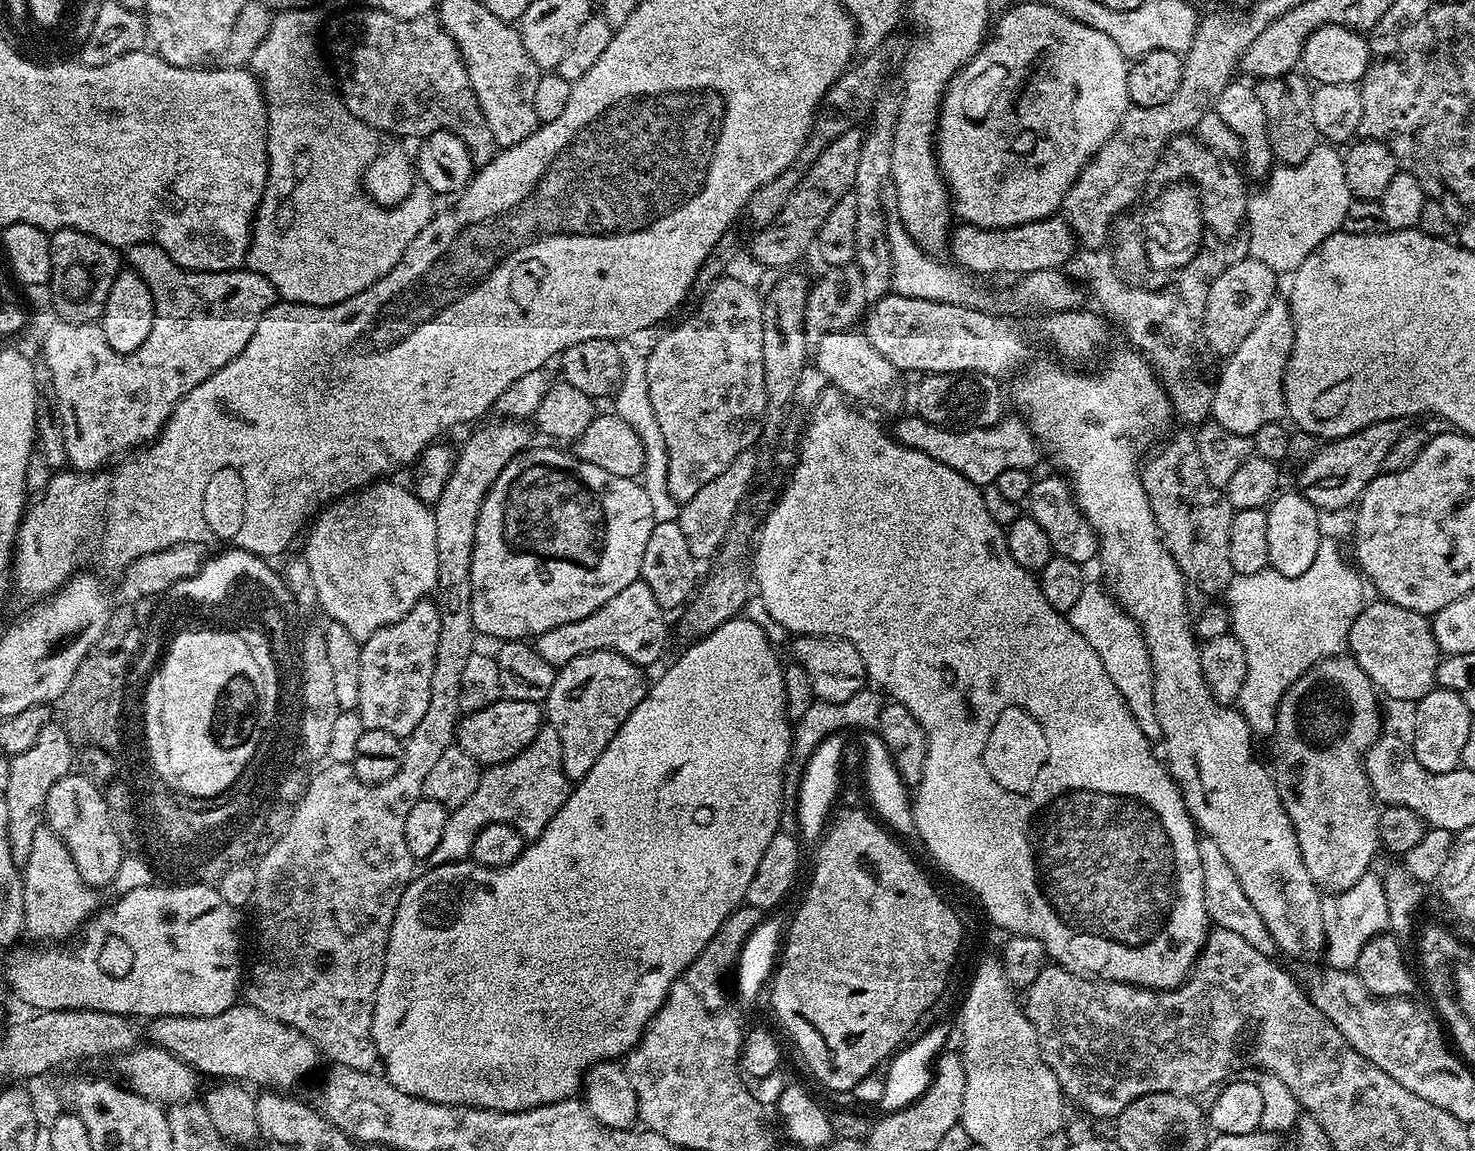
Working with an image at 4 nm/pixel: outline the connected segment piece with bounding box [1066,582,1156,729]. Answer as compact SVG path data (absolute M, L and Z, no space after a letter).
M1085 583L1082 594L1078 594L1078 600L1066 614L1066 619L1086 642L1098 654L1102 660L1102 666L1106 666L1106 674L1110 674L1110 682L1118 686L1118 694L1126 702L1130 714L1143 729L1149 727L1150 722L1155 721L1154 714L1154 690L1152 689L1152 663L1148 661L1148 648L1144 644L1144 636L1135 621L1125 616L1119 607L1110 599L1107 591L1099 583Z

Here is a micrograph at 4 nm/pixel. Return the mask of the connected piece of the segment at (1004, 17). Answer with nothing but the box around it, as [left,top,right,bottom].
[938,4,1130,228]

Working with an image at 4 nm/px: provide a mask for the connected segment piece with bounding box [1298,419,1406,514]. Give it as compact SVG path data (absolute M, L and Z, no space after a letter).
M1403 419L1374 422L1354 434L1327 441L1323 446L1317 447L1316 453L1303 461L1299 491L1321 513L1340 512L1348 507L1351 509L1359 501L1368 483L1380 475L1386 454L1390 454L1394 442L1404 436L1404 424Z

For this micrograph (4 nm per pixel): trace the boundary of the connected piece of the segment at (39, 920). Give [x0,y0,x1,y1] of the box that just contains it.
[22,826,97,942]

